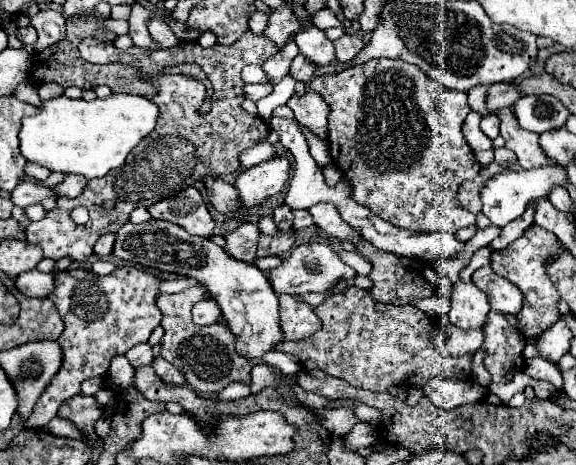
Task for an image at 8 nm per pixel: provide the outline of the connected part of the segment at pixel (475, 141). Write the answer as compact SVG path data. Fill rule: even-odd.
M471 110L463 122L463 136L471 146L471 150L493 150L493 142L481 132L479 122L481 122L481 114Z

